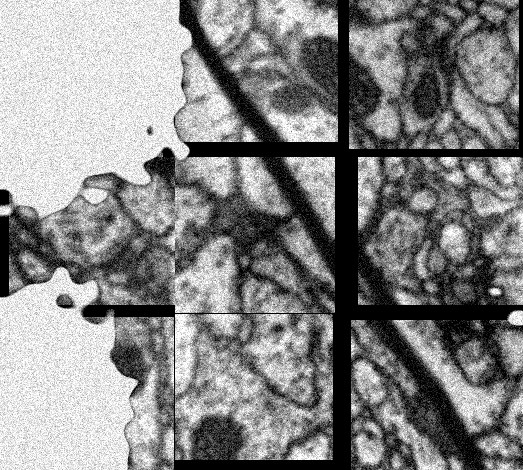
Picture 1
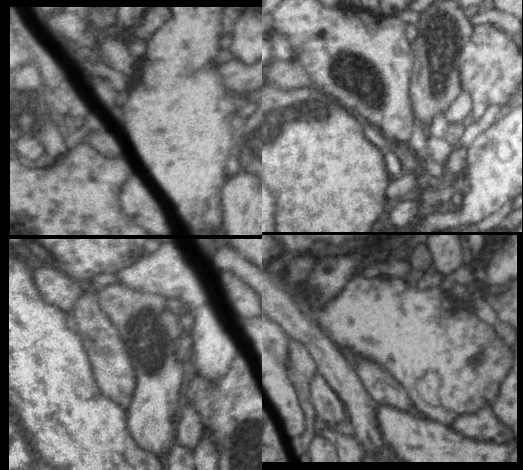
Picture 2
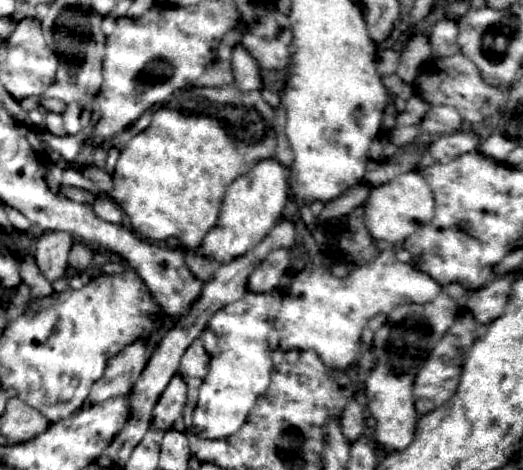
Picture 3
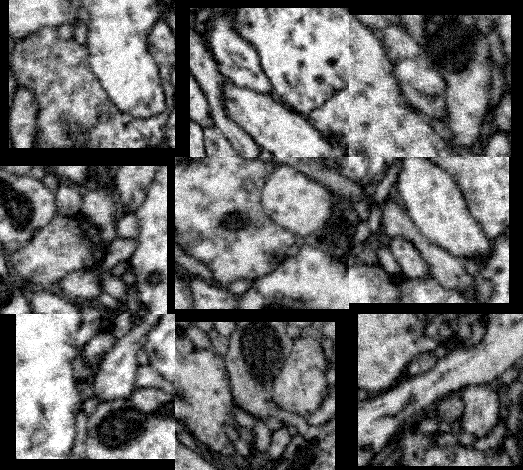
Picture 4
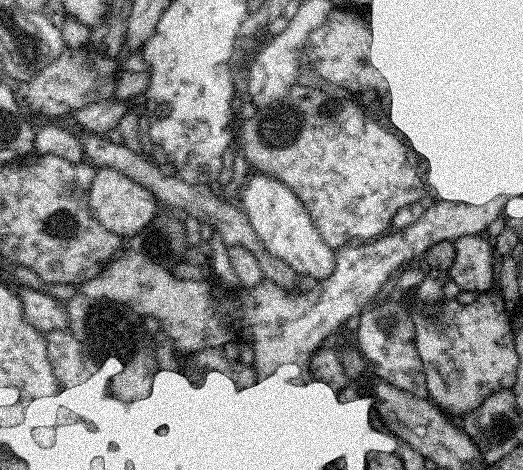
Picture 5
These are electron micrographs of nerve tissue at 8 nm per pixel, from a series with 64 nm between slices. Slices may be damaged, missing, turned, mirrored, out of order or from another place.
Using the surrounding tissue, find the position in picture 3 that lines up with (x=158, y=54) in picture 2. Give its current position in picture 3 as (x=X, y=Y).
(x=354, y=36)

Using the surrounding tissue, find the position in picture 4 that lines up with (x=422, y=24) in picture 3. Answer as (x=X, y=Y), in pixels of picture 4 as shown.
(x=92, y=189)

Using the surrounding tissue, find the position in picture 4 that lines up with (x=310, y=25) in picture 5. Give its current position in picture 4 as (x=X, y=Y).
(x=151, y=327)

